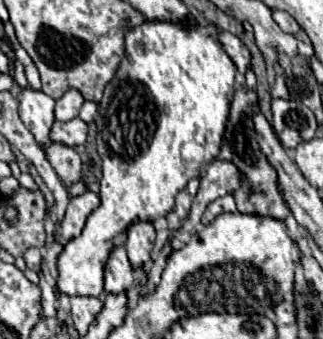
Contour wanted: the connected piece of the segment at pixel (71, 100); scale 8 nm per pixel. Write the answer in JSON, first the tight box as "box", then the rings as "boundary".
{"box":[56,89,84,121],"boundary":[[[68,89],[58,101],[56,101],[56,119],[58,121],[68,121],[78,117],[78,111],[84,103],[84,97],[76,89]]]}

